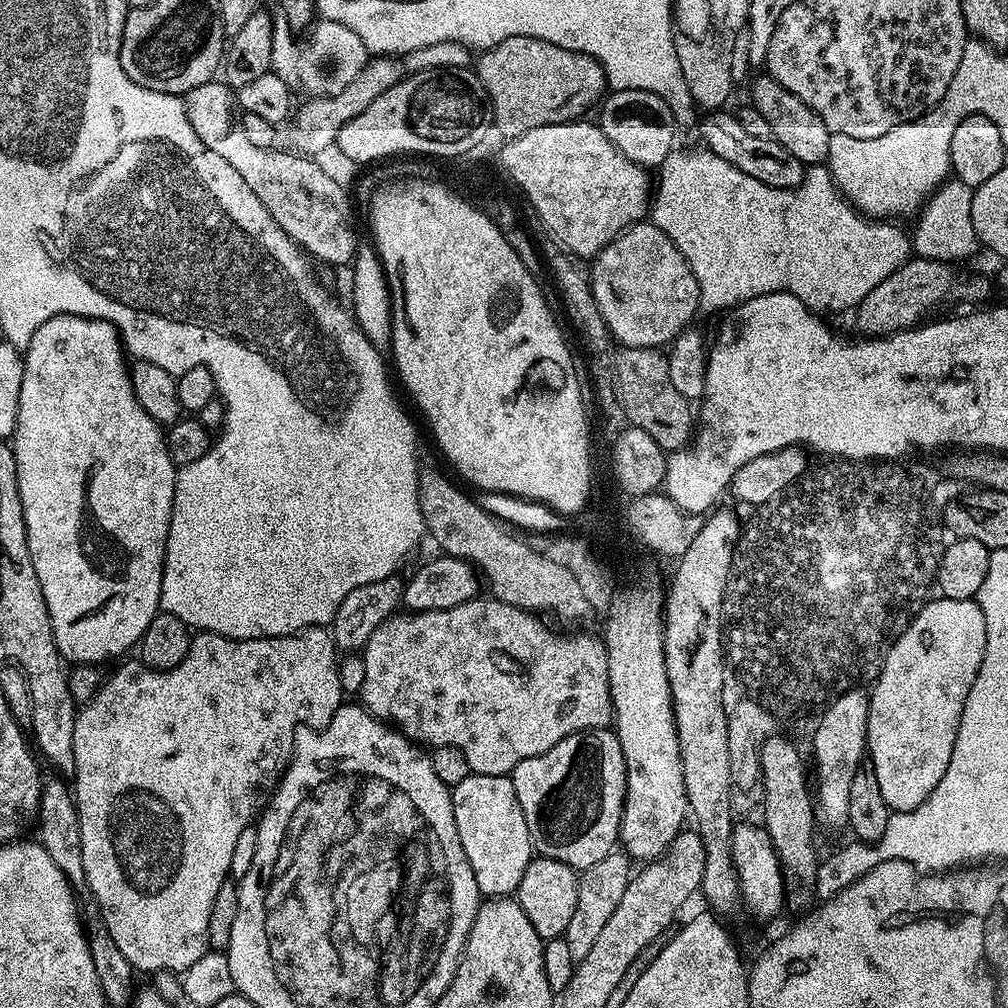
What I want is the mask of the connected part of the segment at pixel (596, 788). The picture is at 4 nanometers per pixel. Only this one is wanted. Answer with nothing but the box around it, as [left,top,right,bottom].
[510,728,626,870]

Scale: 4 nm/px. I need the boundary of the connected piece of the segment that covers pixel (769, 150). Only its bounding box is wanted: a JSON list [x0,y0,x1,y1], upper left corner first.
[700,110,806,188]

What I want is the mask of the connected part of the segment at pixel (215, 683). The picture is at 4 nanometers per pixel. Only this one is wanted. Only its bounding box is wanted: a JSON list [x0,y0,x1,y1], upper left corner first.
[74,626,346,974]

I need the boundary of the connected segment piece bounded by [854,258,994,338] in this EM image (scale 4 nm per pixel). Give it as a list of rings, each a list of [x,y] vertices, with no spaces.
[[[909,259],[886,282],[878,282],[866,298],[854,309],[856,328],[868,338],[883,338],[906,328],[915,328],[925,318],[931,317],[935,308],[943,304],[956,304],[959,300],[969,300],[976,306],[994,292],[994,284],[984,276],[971,276],[968,272],[959,272],[958,267],[943,260]]]

